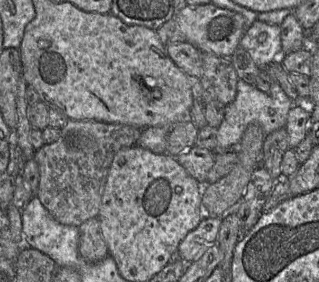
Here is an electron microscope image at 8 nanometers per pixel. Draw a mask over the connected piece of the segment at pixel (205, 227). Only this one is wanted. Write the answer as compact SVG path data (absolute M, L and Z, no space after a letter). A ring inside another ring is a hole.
M204 216L198 226L179 243L176 257L186 263L198 258L206 248L217 243L221 223L222 217Z

